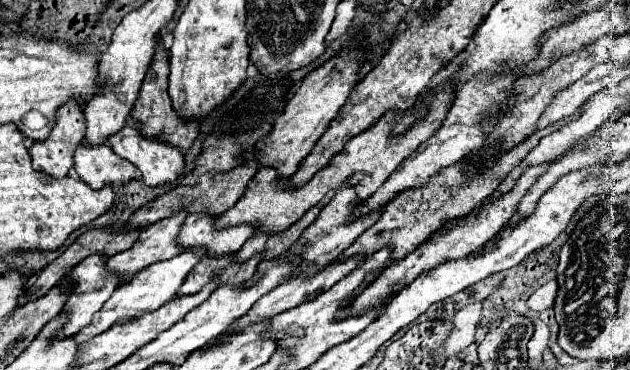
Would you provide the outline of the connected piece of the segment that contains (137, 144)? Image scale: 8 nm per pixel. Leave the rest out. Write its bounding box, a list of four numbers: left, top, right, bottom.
[109,122,185,186]

